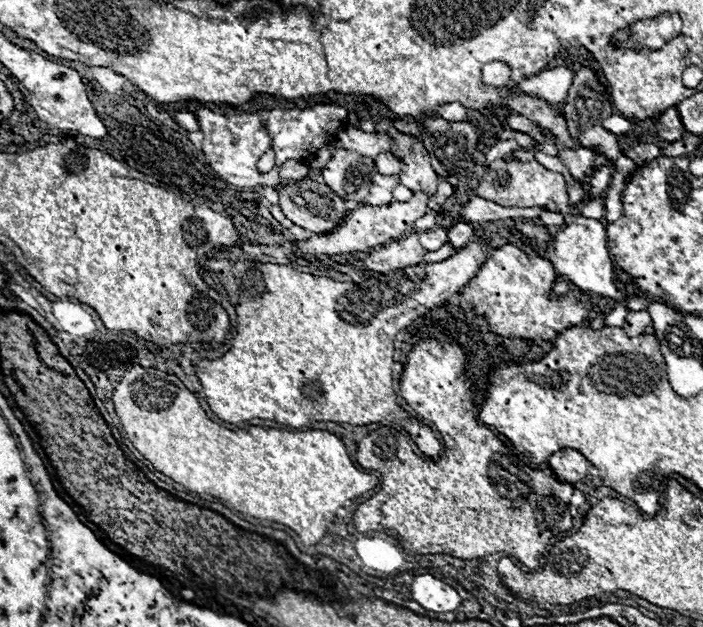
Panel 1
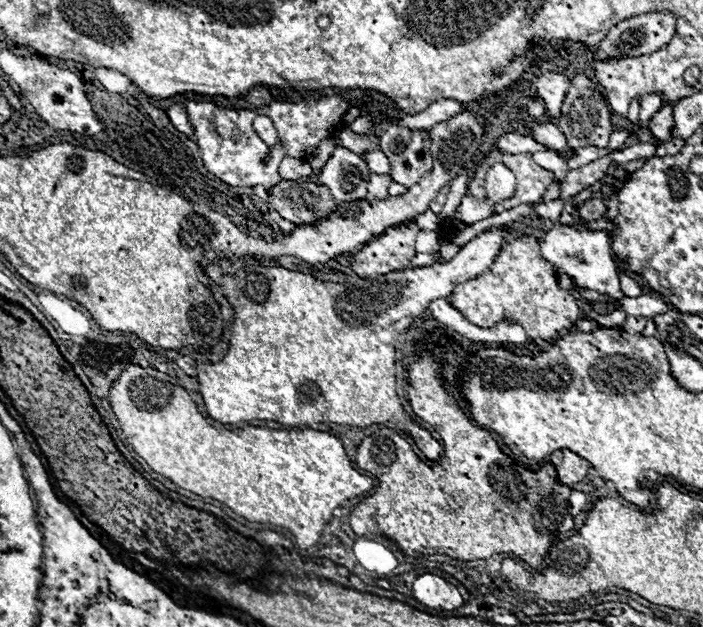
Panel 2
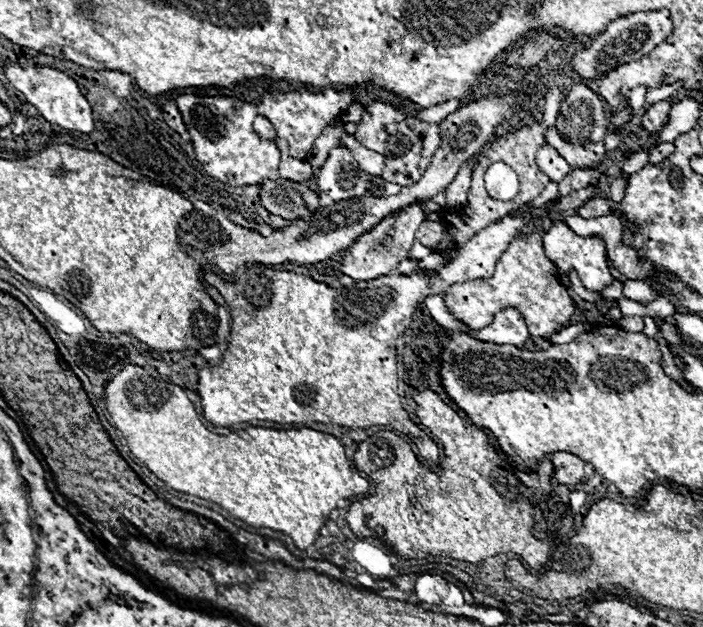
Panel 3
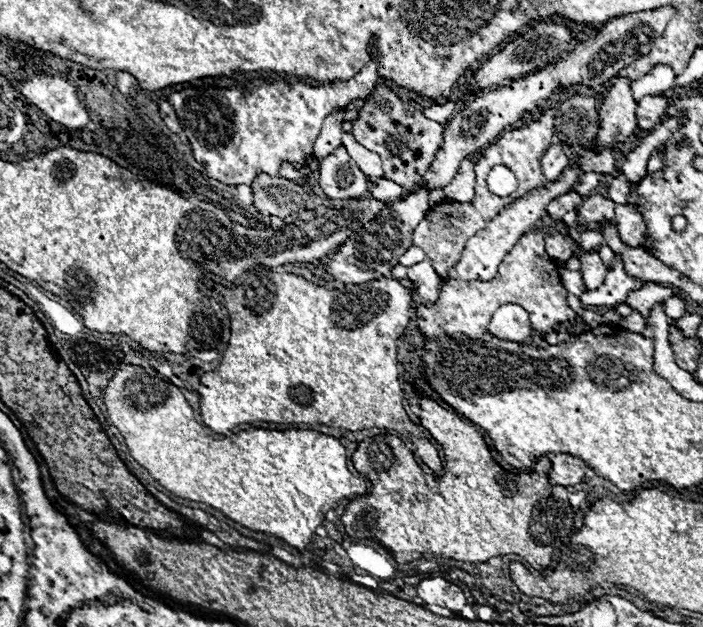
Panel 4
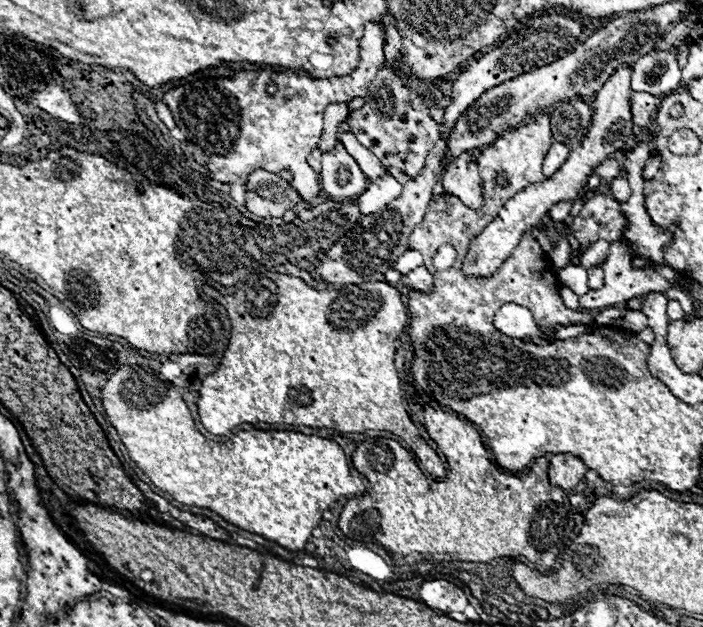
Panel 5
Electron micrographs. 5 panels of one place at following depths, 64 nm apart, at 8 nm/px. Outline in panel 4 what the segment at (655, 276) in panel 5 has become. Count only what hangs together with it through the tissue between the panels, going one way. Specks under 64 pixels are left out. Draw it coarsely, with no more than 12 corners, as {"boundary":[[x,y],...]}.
{"boundary":[[616,256],[606,284],[584,292],[584,306],[614,306],[626,300],[632,288],[644,282],[630,278]]}

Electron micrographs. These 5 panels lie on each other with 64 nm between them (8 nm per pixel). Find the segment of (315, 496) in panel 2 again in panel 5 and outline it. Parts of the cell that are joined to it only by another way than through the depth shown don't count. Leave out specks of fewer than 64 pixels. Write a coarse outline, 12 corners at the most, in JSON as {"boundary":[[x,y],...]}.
{"boundary":[[122,366],[102,406],[154,486],[302,550],[366,492],[294,431],[202,436],[174,384]]}

